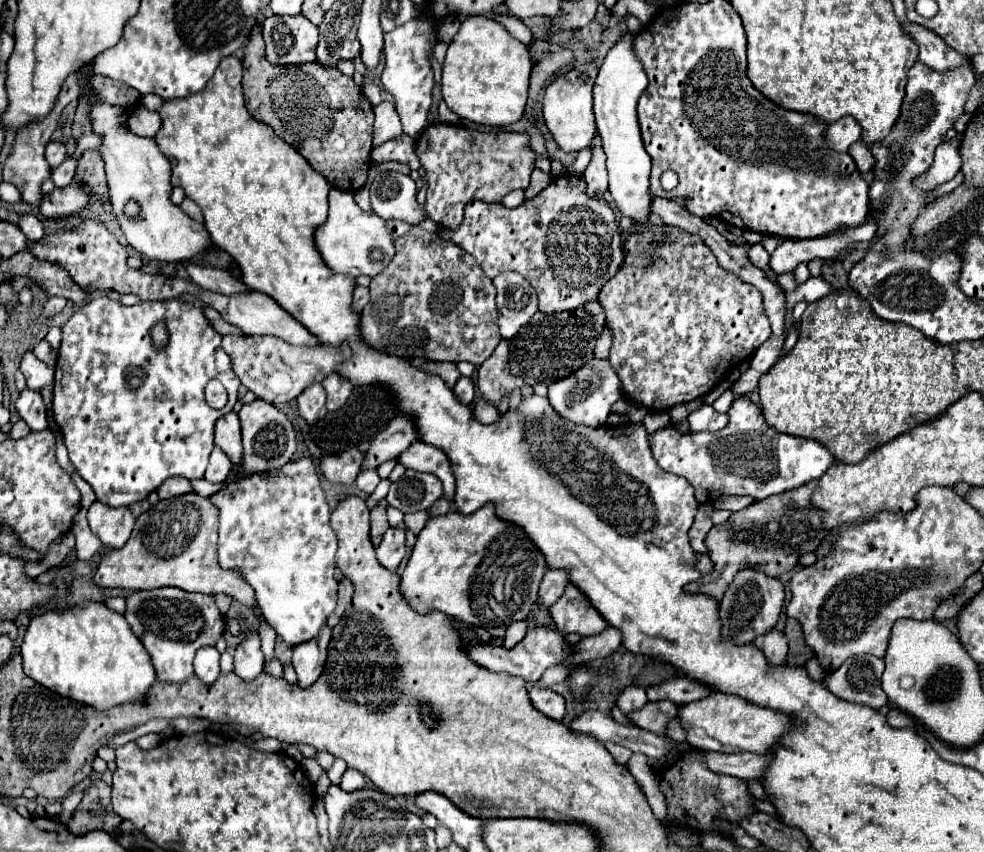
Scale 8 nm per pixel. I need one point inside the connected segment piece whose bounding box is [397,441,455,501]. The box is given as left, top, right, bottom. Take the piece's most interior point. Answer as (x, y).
(421, 456)

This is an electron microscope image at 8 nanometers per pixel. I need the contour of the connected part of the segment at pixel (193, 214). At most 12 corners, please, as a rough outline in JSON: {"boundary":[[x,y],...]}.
{"boundary":[[191,199],[179,205],[191,219],[203,223],[199,205]]}

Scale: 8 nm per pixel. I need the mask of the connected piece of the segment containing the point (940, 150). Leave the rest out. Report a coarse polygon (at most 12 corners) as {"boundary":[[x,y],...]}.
{"boundary":[[959,143],[935,149],[931,169],[915,181],[917,189],[935,189],[961,169]]}

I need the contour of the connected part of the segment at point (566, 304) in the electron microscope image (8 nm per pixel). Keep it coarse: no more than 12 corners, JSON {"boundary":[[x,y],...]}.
{"boundary":[[565,173],[519,207],[469,201],[445,239],[539,311],[595,301],[623,263],[605,199]]}

